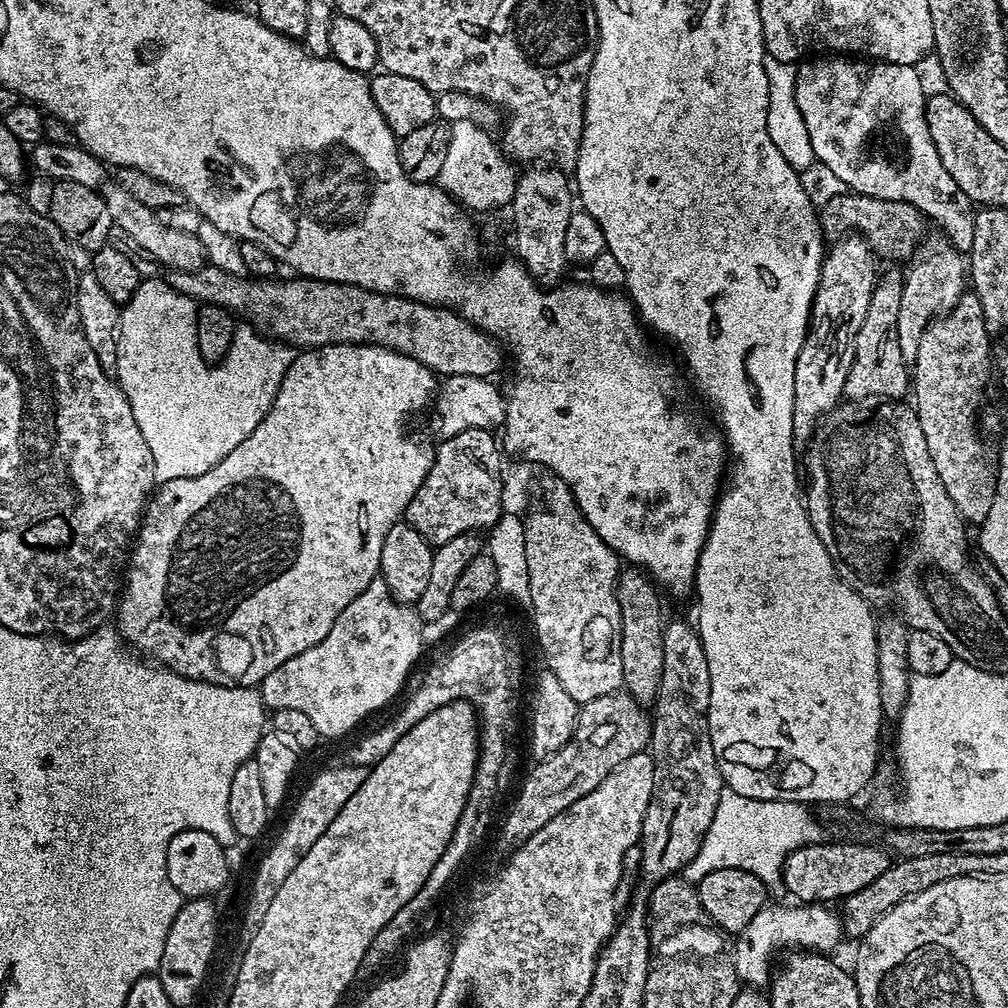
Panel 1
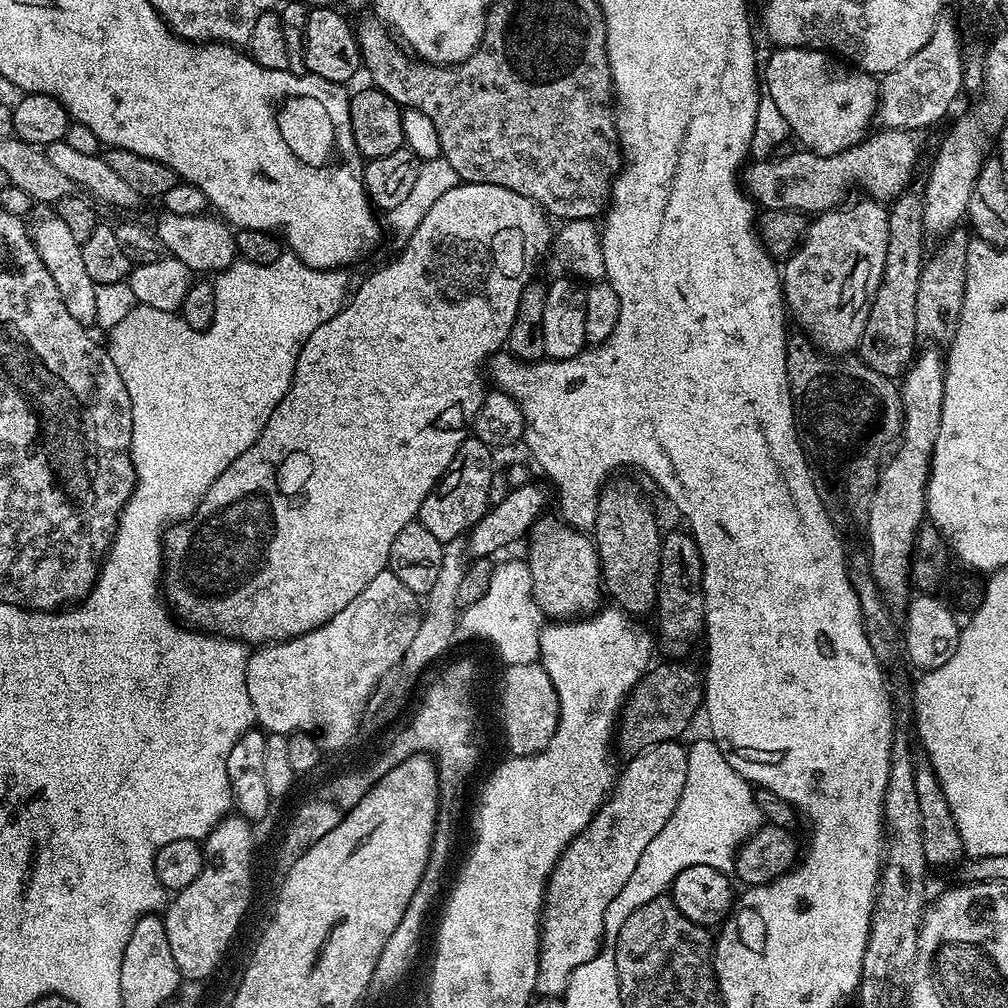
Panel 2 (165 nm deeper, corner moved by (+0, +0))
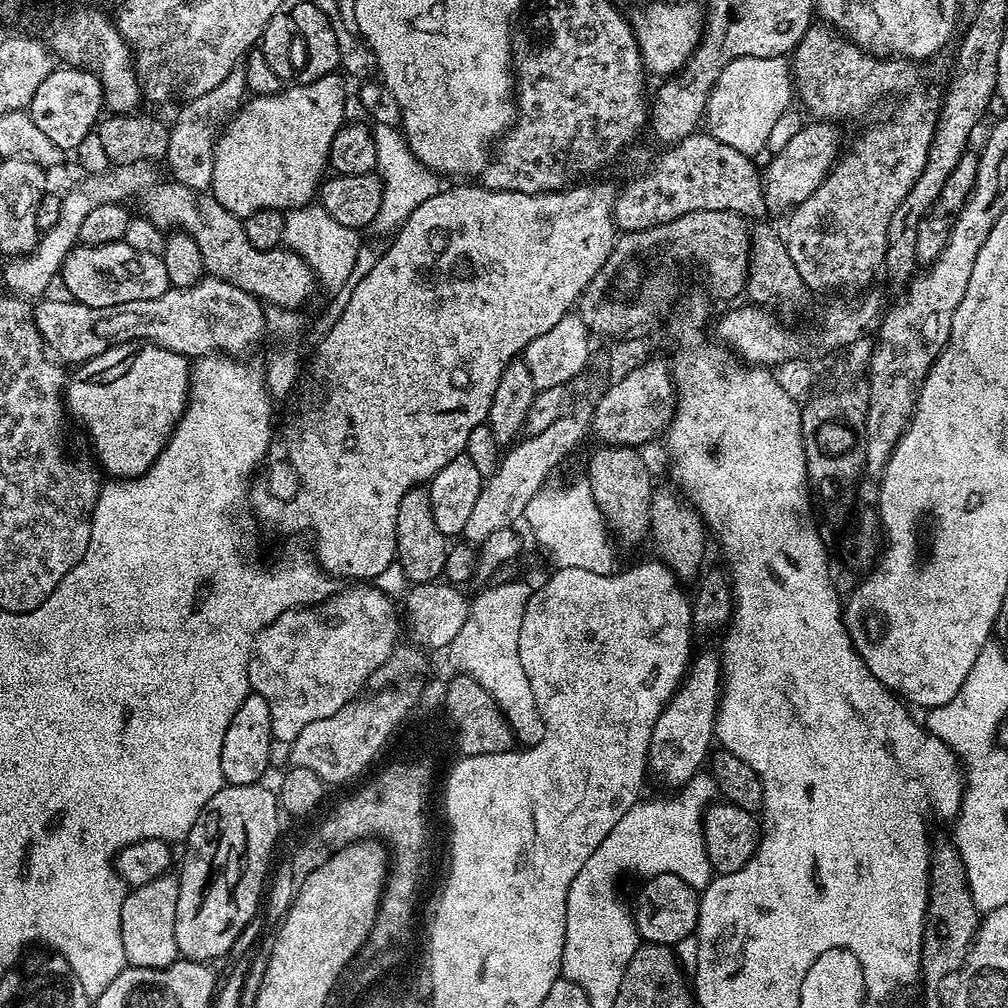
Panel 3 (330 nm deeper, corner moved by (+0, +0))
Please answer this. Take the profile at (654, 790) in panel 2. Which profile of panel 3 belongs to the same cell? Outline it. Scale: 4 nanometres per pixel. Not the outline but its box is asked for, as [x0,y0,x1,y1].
[648,651,722,790]

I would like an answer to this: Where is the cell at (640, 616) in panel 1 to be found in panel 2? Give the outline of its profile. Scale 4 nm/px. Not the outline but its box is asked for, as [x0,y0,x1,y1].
[592,477,663,618]

